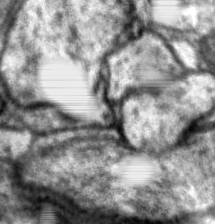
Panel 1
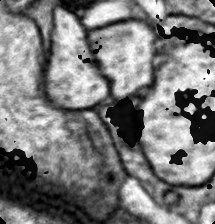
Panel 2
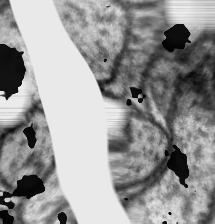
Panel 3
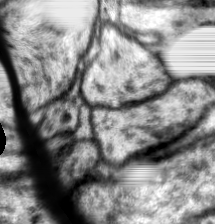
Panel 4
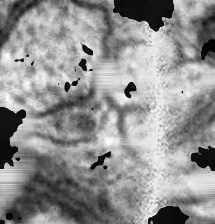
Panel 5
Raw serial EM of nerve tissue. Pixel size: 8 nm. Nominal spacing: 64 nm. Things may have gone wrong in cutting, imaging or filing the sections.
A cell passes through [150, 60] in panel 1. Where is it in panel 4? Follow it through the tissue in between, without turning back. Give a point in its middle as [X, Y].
[126, 75]

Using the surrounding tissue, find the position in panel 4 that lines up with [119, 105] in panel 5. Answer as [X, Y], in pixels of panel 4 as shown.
[90, 100]

